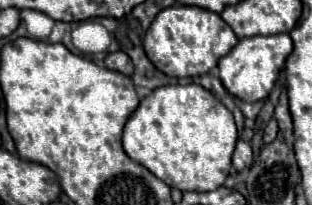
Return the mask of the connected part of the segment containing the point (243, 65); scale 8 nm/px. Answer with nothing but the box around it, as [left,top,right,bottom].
[218,34,292,102]

